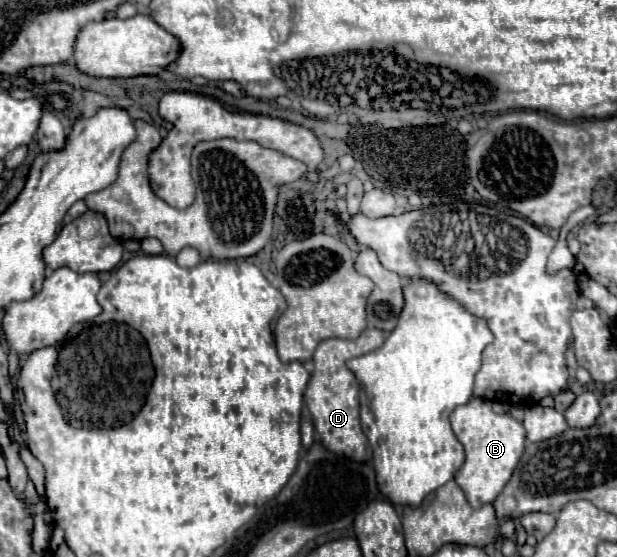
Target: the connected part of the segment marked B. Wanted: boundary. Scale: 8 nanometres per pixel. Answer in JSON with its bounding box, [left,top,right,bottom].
[450,398,526,508]

